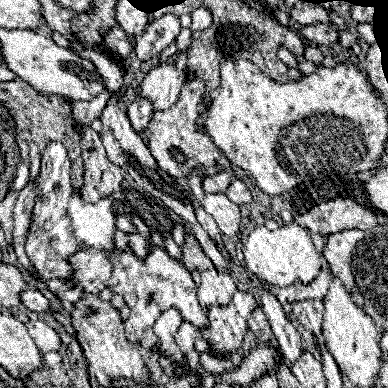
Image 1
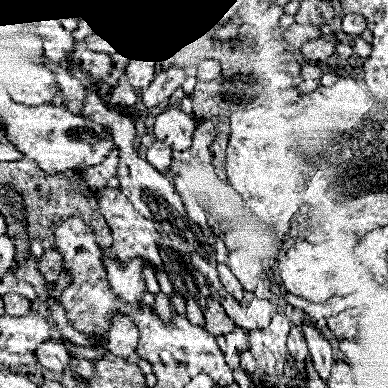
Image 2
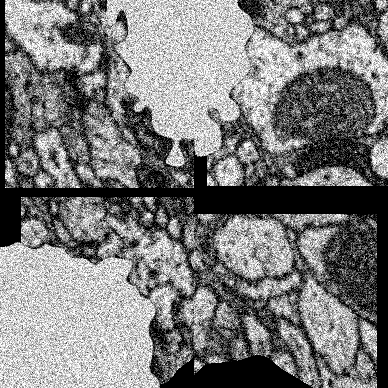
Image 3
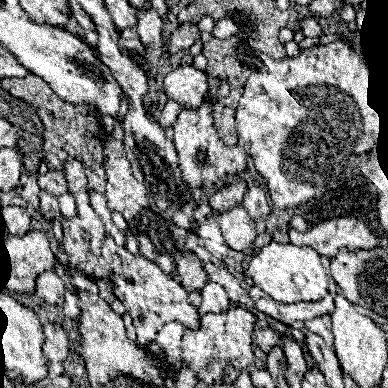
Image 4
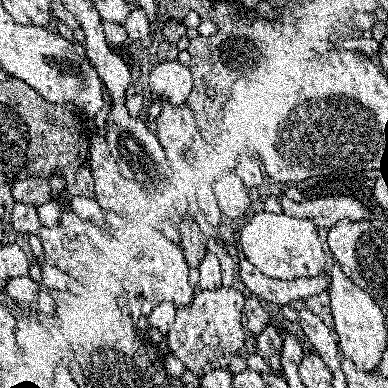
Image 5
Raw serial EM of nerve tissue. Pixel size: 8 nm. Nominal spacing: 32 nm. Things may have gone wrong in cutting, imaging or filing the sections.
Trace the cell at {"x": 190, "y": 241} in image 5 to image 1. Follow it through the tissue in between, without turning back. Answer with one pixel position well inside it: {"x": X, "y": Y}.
{"x": 194, "y": 257}

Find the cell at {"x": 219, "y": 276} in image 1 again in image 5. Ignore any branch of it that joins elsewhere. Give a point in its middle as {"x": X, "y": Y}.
{"x": 210, "y": 267}

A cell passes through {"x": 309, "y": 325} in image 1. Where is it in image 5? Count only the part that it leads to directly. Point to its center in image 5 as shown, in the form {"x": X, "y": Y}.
{"x": 320, "y": 305}

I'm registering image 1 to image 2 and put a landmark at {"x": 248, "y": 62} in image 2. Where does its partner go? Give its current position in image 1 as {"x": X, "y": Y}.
{"x": 237, "y": 10}

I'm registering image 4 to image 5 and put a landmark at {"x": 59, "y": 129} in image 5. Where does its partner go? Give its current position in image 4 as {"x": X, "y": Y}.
{"x": 76, "y": 128}

